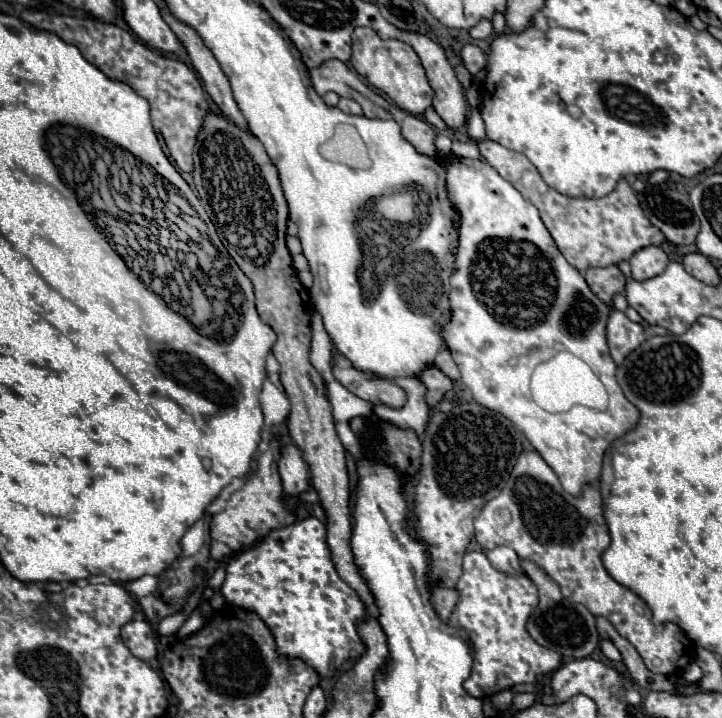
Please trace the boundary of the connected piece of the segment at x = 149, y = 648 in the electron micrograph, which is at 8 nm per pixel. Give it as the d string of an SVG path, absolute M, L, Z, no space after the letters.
M132 620L122 626L122 640L130 652L140 660L152 660L156 656L154 630L144 620Z

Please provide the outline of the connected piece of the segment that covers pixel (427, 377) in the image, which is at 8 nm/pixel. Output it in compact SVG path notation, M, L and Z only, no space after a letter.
M426 368L422 374L420 374L420 380L426 384L426 388L428 388L428 396L426 396L426 400L428 400L428 404L430 404L430 408L434 408L442 398L444 398L444 394L448 392L448 390L452 390L452 382L438 370L438 368Z

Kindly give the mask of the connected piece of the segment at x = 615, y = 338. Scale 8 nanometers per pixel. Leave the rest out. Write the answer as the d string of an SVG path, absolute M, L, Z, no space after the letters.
M612 310L610 312L610 320L608 320L608 348L610 348L610 356L614 358L614 362L620 366L624 362L624 358L638 348L638 344L642 344L646 340L644 336L644 328L636 322L630 322L626 318L624 312L620 310Z

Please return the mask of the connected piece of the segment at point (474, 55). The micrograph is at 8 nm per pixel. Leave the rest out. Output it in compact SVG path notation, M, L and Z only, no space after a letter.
M466 44L464 48L462 48L462 62L466 64L466 68L470 70L470 74L474 76L478 70L482 70L484 66L486 66L486 54L478 48L478 46L474 46L474 44Z

